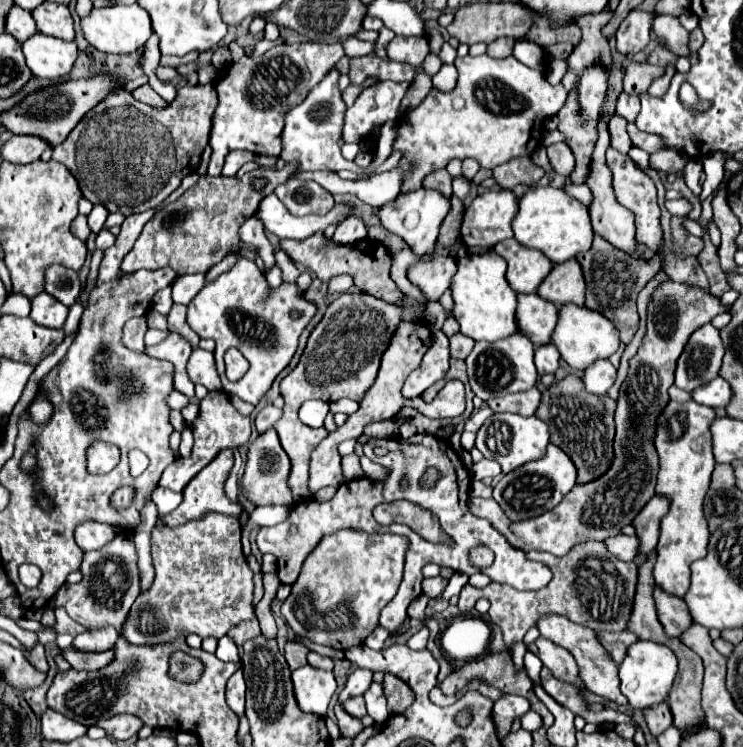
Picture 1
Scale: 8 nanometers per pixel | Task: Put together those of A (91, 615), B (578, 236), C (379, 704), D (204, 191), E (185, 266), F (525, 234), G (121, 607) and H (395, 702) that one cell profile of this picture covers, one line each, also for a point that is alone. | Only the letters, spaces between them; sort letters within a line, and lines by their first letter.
A G
B F
C
D E
H

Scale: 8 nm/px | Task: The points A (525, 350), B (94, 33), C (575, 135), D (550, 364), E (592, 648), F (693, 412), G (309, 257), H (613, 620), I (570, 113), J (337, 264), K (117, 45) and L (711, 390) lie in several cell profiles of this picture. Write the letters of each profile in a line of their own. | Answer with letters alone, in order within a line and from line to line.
A
B K
C I
D
E
F
G J
H
L

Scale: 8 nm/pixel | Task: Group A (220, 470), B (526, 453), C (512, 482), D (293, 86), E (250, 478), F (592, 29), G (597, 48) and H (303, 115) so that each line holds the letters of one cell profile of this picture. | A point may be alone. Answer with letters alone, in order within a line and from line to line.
A
B
C
D
E
F G
H

